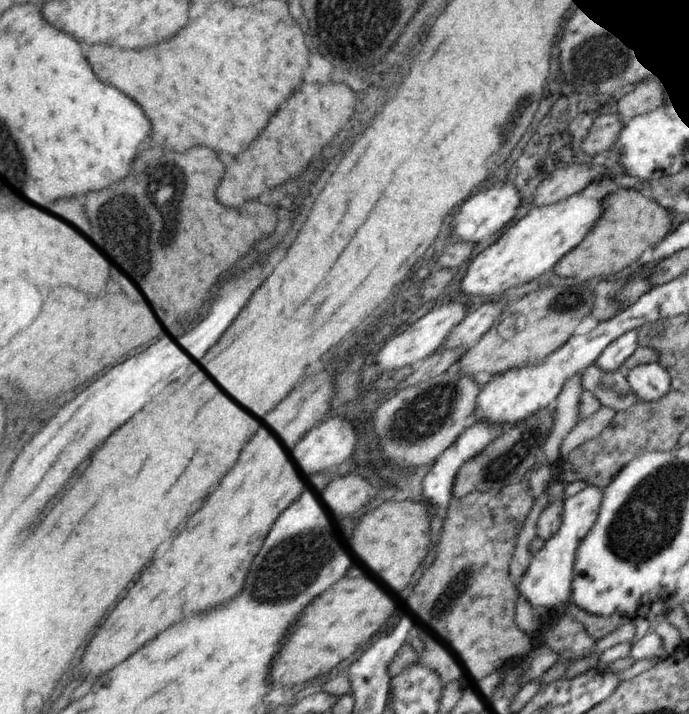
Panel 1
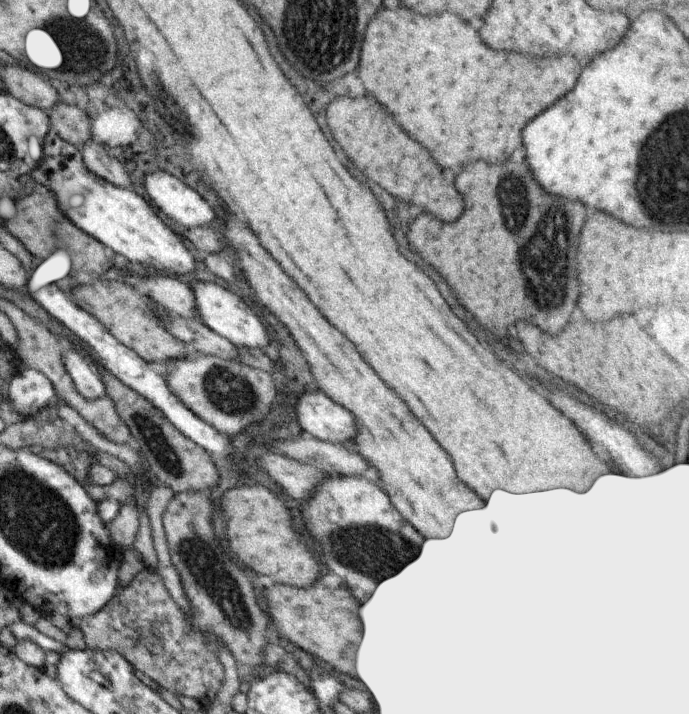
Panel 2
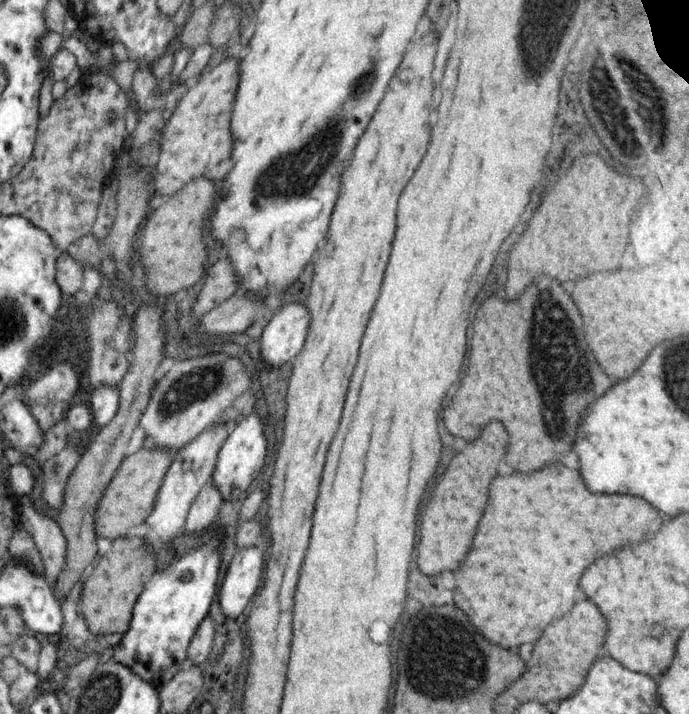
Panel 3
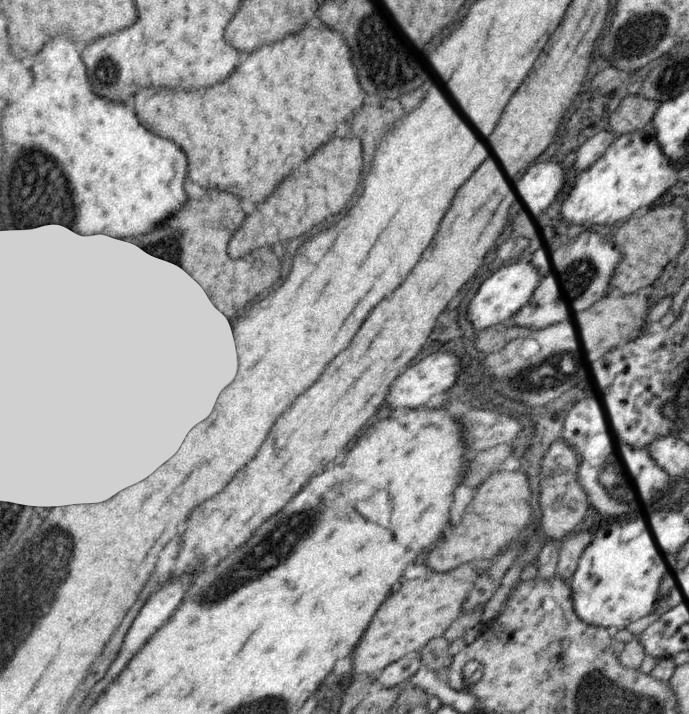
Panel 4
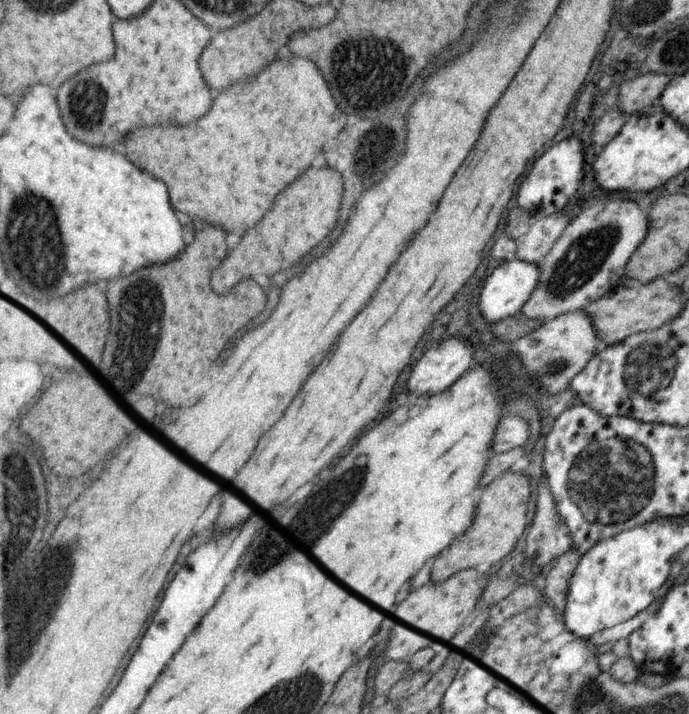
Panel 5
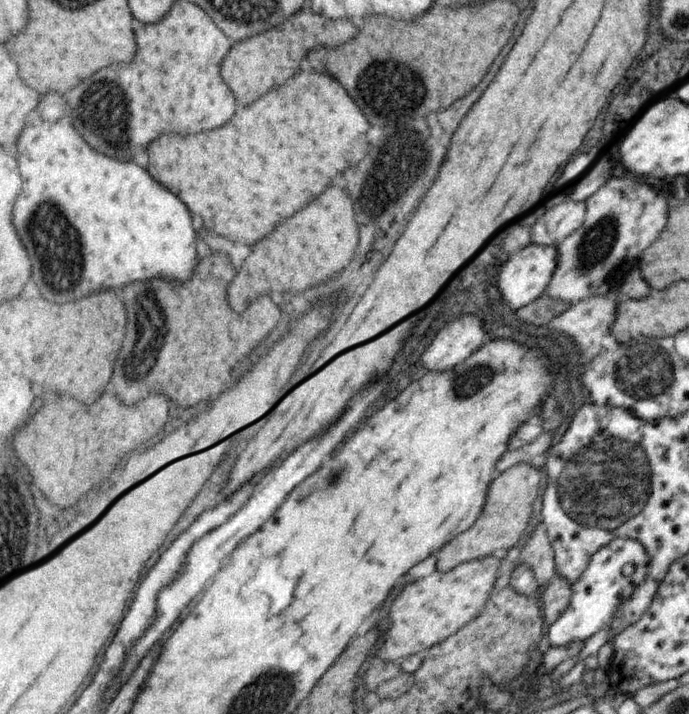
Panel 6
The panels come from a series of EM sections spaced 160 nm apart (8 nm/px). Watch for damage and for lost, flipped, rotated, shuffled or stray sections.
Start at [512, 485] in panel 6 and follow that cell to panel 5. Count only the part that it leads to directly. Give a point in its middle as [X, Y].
[502, 520]

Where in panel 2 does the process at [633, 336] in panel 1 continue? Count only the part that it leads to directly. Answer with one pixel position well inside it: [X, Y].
[86, 385]

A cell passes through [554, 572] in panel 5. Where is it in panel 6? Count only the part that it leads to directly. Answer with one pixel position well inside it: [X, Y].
[557, 597]

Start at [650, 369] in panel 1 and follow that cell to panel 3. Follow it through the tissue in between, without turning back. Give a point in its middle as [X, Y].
[20, 425]

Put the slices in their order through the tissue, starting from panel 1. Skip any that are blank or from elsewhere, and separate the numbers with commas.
1, 2, 3, 4, 5, 6

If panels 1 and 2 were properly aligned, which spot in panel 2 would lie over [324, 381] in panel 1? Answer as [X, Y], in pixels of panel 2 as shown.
[355, 373]

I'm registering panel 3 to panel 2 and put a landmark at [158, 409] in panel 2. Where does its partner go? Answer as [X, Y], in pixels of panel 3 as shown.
[154, 383]

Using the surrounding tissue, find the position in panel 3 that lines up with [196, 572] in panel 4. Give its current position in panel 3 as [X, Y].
[397, 98]

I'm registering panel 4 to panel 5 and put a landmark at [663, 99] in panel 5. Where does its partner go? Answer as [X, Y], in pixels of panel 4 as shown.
[666, 115]

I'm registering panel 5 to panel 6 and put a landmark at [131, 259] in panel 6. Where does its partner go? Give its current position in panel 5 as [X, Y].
[118, 270]

